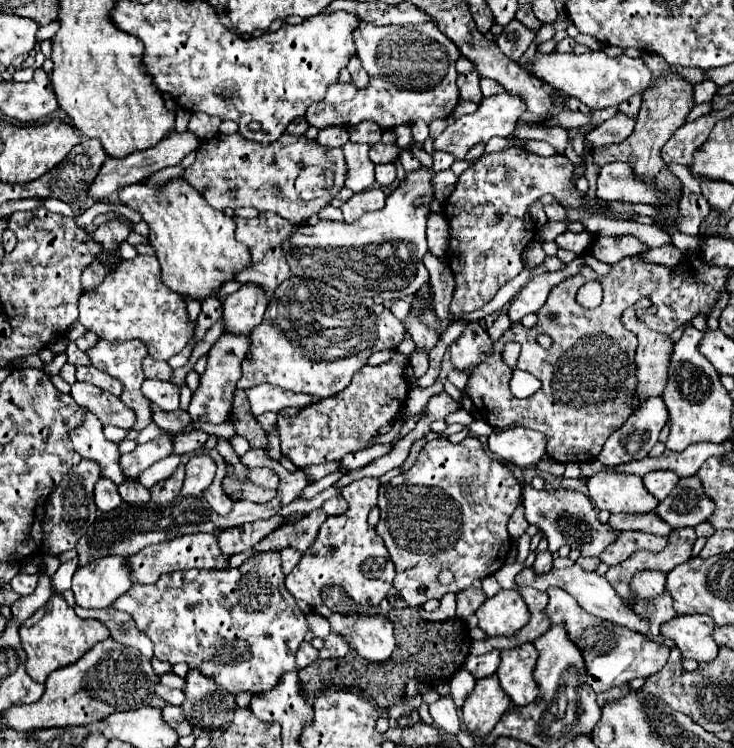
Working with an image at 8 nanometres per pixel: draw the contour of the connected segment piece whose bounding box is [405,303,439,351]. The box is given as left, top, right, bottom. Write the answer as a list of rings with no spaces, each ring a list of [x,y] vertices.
[[[415,303],[415,305],[411,307],[409,317],[407,317],[407,321],[405,321],[405,327],[407,327],[411,339],[415,341],[417,349],[431,351],[431,349],[437,345],[437,341],[439,341],[439,333],[433,331],[431,327],[423,325],[423,323],[419,321],[419,313],[421,313],[421,309],[423,309],[423,305],[419,305],[419,303]]]

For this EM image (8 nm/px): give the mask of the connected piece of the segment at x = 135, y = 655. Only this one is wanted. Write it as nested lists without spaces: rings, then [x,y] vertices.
[[[113,637],[97,643],[77,663],[57,669],[45,683],[45,693],[33,705],[17,705],[1,713],[3,727],[17,731],[35,731],[45,727],[67,725],[91,725],[105,719],[113,711],[129,711],[149,705],[149,697],[155,695],[157,675],[151,661],[137,649],[117,643]]]

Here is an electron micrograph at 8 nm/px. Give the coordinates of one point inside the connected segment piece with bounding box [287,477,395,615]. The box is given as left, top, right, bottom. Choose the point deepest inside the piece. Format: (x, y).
(349, 537)

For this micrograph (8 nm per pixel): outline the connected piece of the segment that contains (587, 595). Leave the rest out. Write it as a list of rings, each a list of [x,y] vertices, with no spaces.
[[[571,565],[571,567],[565,567],[565,569],[555,569],[555,567],[553,567],[549,573],[537,573],[533,567],[525,567],[525,569],[521,569],[521,571],[517,573],[515,583],[517,583],[517,587],[533,587],[533,589],[537,589],[537,591],[547,591],[549,587],[561,587],[561,589],[565,589],[565,591],[581,605],[581,609],[585,609],[587,613],[591,613],[591,615],[595,615],[595,617],[599,617],[599,619],[605,619],[605,621],[611,621],[611,623],[629,627],[629,629],[633,629],[633,631],[645,633],[645,635],[649,635],[655,643],[663,643],[663,645],[667,645],[667,647],[673,647],[673,641],[669,641],[669,639],[665,639],[665,637],[661,637],[661,635],[655,637],[655,635],[649,633],[649,623],[647,623],[645,619],[637,617],[633,611],[629,611],[629,609],[625,607],[625,603],[621,601],[621,597],[617,597],[617,591],[605,581],[605,577],[599,577],[597,573],[589,573],[589,571],[581,569],[579,565]]]

